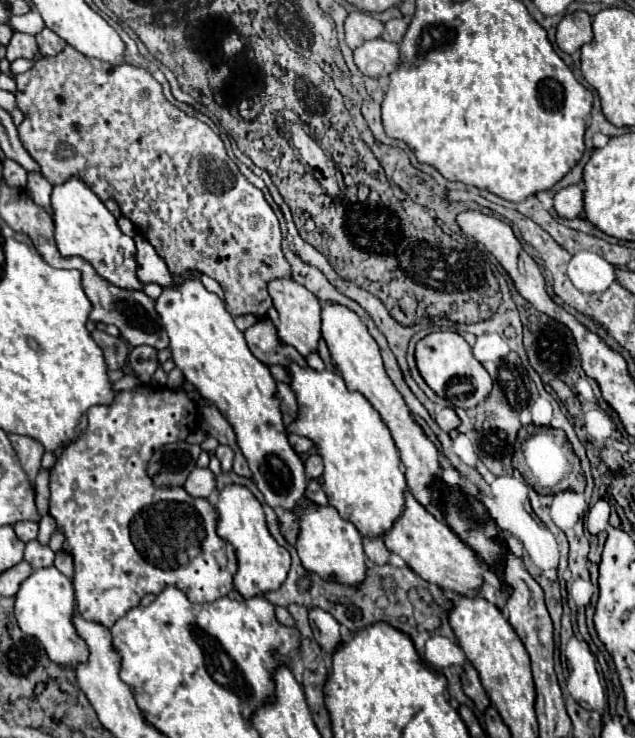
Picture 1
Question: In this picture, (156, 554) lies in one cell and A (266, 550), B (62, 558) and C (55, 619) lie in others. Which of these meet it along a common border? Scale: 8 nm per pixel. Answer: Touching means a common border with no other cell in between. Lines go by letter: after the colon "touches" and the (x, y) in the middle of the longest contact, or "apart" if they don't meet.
A: touches (229, 543)
B: touches (71, 559)
C: touches (75, 595)

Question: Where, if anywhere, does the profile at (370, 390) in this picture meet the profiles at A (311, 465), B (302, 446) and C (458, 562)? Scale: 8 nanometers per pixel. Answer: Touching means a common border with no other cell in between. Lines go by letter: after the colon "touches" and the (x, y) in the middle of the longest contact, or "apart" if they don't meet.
A: apart
B: apart
C: touches (425, 507)

